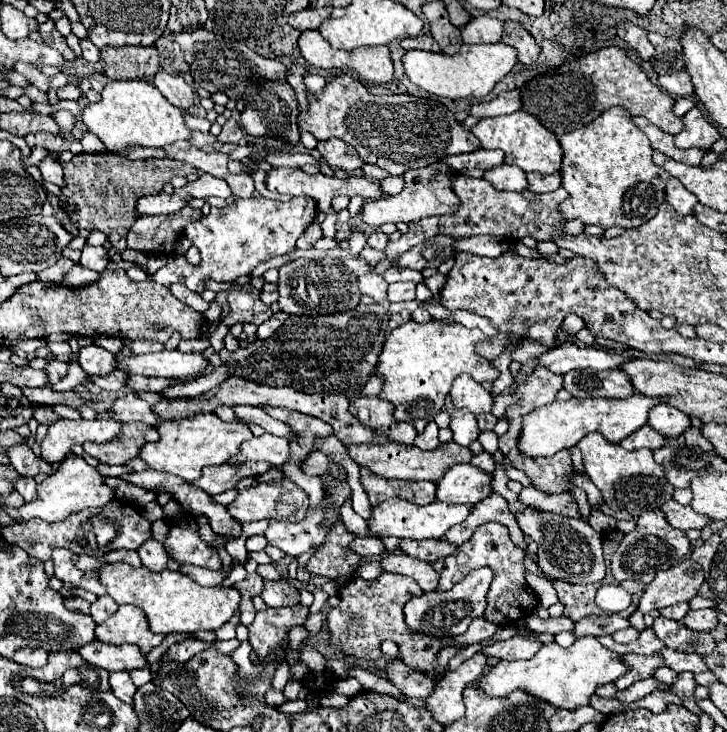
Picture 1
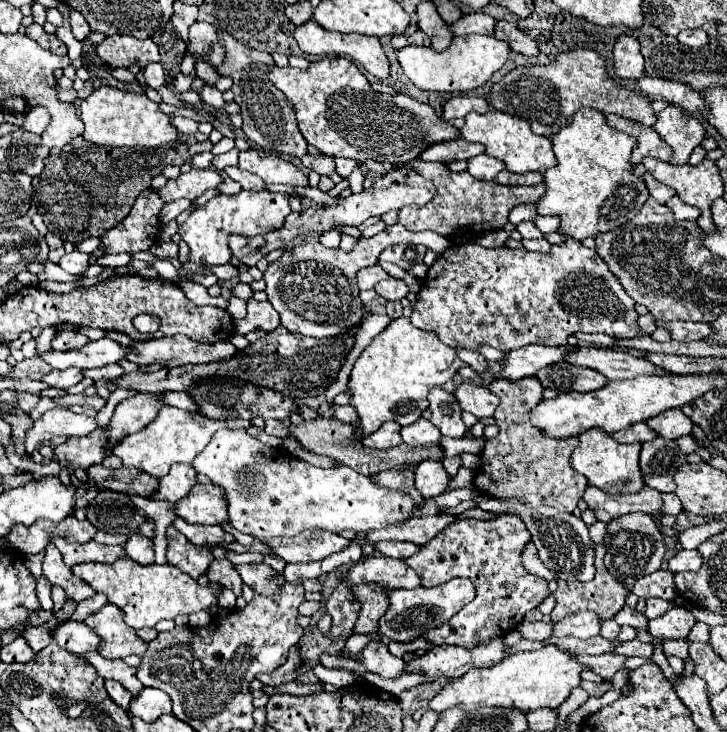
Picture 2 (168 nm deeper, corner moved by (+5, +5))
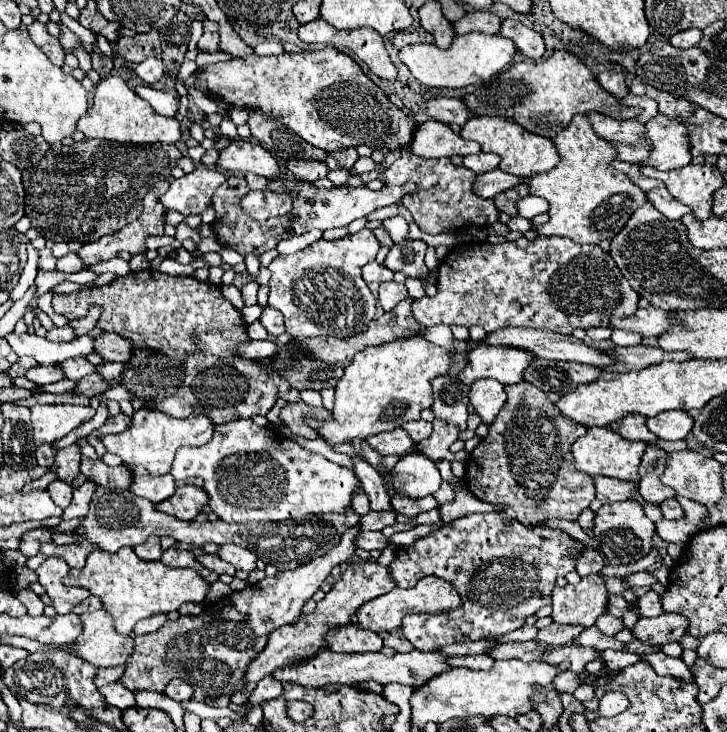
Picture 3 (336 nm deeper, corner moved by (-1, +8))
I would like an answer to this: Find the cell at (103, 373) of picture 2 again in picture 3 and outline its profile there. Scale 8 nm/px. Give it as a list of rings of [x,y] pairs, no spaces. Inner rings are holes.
[[[72,358],[72,360],[64,360],[64,364],[58,364],[58,368],[62,368],[64,376],[68,380],[80,380],[88,374],[94,374],[96,372],[96,366],[90,364],[86,358]]]

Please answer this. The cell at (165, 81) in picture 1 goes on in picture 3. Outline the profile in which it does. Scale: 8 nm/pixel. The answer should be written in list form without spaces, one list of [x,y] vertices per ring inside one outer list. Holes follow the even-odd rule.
[[[146,58],[140,64],[134,64],[134,72],[138,74],[138,78],[142,78],[146,84],[156,84],[164,70],[162,70],[162,60],[160,58]]]

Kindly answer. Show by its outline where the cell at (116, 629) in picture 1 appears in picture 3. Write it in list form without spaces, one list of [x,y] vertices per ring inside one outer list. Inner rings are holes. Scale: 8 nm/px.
[[[106,610],[88,612],[80,616],[82,634],[68,644],[68,652],[90,662],[94,668],[122,666],[134,650],[130,636],[120,636],[114,630],[112,618]]]

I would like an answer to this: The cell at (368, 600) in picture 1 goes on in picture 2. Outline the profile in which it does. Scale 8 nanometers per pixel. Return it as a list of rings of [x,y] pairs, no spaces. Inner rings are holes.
[[[368,583],[368,585],[358,585],[352,589],[354,597],[362,603],[360,617],[354,625],[354,633],[376,633],[378,631],[378,619],[384,615],[388,607],[388,593],[390,589],[378,587],[378,583]]]

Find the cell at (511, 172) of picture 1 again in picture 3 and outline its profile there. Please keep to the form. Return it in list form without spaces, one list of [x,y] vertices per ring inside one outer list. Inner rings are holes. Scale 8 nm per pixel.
[[[478,152],[474,156],[464,156],[464,162],[462,162],[462,166],[474,170],[476,174],[490,172],[490,170],[498,168],[498,164],[500,164],[500,156],[488,154],[488,152]]]

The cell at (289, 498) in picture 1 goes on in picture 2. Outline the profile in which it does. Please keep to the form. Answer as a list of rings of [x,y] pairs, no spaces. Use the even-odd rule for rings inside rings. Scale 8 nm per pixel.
[[[214,483],[194,485],[192,491],[174,505],[174,509],[178,517],[184,517],[188,523],[200,525],[228,523],[222,487],[214,487]]]

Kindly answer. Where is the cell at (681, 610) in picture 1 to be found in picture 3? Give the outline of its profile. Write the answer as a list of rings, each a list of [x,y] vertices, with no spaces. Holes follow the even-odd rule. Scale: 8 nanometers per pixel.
[[[646,592],[646,594],[642,594],[640,598],[638,598],[638,612],[640,612],[640,616],[658,616],[658,614],[662,614],[664,610],[662,610],[662,604],[660,604],[660,596],[656,594],[656,592]]]

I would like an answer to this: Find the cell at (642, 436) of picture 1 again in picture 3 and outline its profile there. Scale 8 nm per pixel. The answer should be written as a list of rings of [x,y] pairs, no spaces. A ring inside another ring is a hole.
[[[628,414],[624,420],[612,424],[612,430],[616,430],[626,440],[642,440],[642,442],[656,440],[656,436],[646,428],[646,416],[640,414]]]

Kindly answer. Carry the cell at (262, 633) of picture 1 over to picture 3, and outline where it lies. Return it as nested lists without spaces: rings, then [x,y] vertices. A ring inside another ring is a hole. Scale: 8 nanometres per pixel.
[[[358,526],[348,528],[342,534],[340,544],[334,546],[328,554],[298,566],[296,570],[280,570],[276,576],[266,576],[256,584],[248,584],[242,592],[232,592],[220,602],[208,604],[198,616],[180,616],[178,620],[168,620],[152,634],[136,636],[134,652],[124,664],[124,674],[116,682],[132,692],[164,692],[172,678],[184,678],[194,686],[192,698],[198,702],[202,702],[204,696],[242,690],[246,666],[258,652],[264,650],[270,632],[298,620],[304,602],[314,596],[332,568],[348,562],[354,556],[354,540],[358,532]]]

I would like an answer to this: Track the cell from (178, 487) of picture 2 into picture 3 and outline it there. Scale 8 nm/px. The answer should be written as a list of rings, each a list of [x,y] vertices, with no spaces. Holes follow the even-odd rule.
[[[128,464],[128,468],[132,470],[132,484],[128,486],[128,490],[134,494],[134,496],[140,496],[140,498],[148,498],[150,502],[158,504],[162,500],[166,500],[168,496],[172,496],[172,492],[176,490],[176,484],[174,484],[174,478],[170,474],[164,474],[164,476],[150,476],[144,468],[140,466],[134,466],[134,464]]]

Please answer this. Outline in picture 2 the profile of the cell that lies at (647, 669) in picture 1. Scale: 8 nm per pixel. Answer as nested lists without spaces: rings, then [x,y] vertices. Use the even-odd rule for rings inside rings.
[[[604,653],[604,655],[578,655],[578,663],[584,663],[586,667],[592,667],[596,675],[600,675],[604,681],[612,681],[614,675],[622,669],[628,657],[616,655],[616,653]]]

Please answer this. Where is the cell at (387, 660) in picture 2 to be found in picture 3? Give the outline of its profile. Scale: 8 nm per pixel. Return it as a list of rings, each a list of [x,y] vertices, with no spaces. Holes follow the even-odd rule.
[[[346,624],[340,628],[332,628],[328,636],[324,636],[326,648],[332,652],[380,652],[382,638],[376,632],[368,632],[358,624]]]

